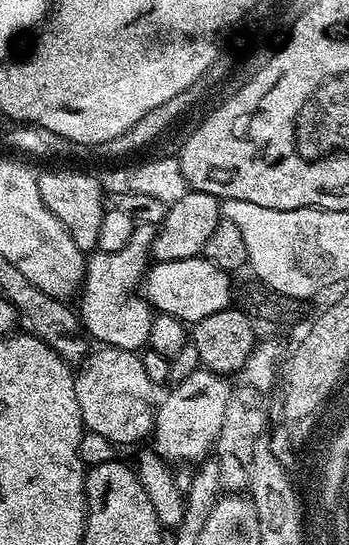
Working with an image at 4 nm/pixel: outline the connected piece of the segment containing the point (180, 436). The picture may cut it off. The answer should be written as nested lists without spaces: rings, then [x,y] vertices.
[[[196,370],[190,375],[180,379],[179,384],[167,397],[158,401],[155,409],[155,427],[153,429],[154,451],[158,452],[164,460],[176,462],[180,460],[183,464],[194,465],[202,462],[212,455],[215,444],[221,434],[221,422],[225,422],[225,402],[231,393],[231,384],[228,377],[218,376],[216,372]]]

